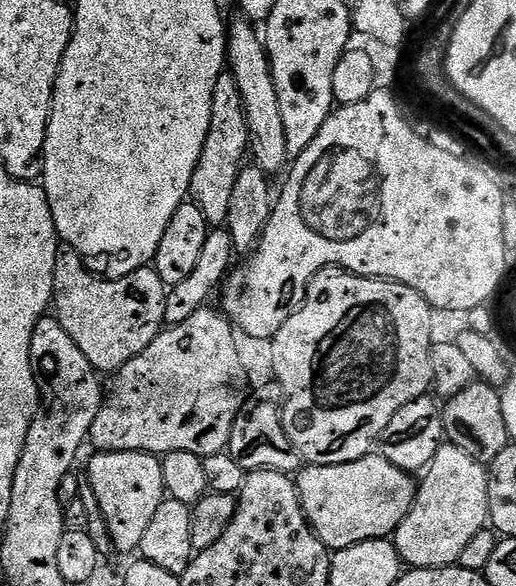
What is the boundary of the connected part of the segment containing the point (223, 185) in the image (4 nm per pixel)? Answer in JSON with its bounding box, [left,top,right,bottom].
[190,73,250,228]

